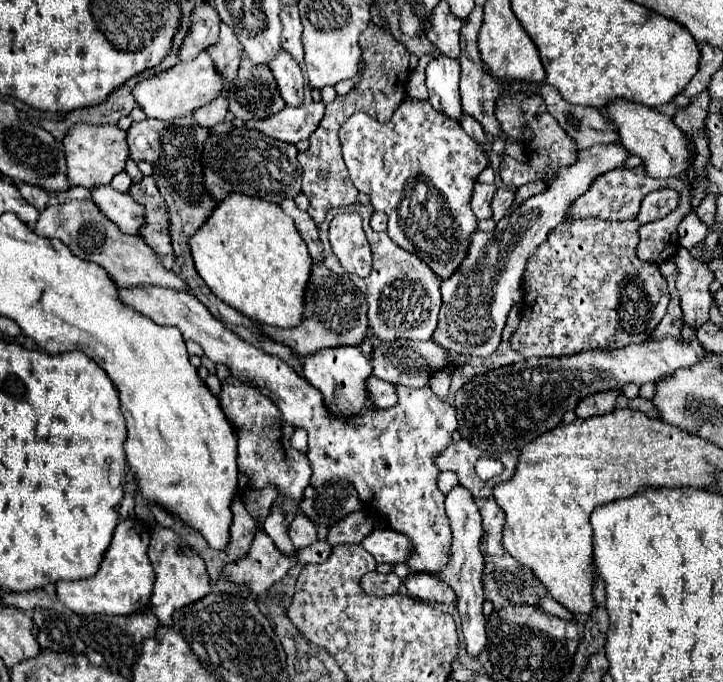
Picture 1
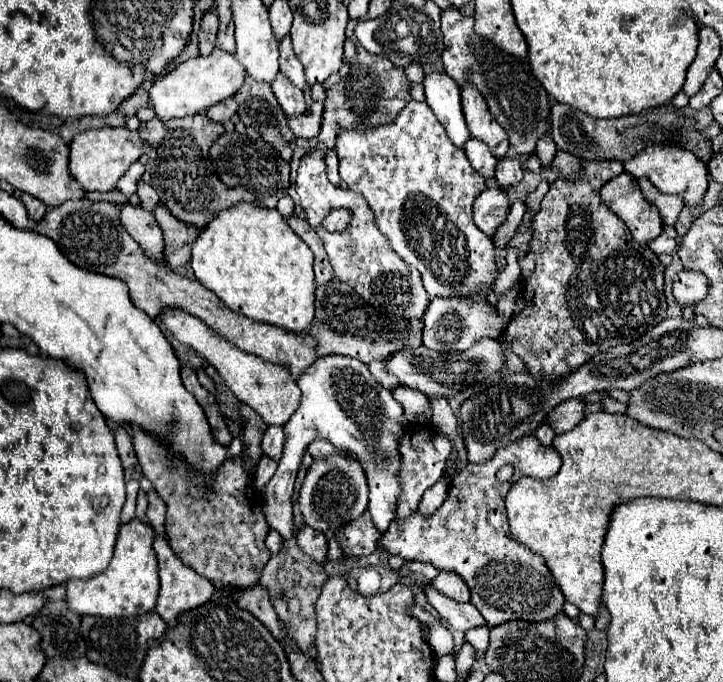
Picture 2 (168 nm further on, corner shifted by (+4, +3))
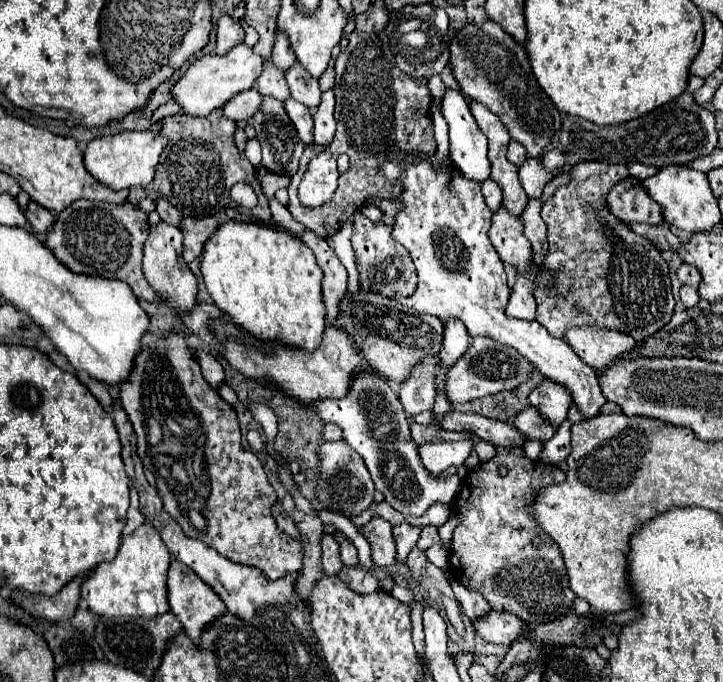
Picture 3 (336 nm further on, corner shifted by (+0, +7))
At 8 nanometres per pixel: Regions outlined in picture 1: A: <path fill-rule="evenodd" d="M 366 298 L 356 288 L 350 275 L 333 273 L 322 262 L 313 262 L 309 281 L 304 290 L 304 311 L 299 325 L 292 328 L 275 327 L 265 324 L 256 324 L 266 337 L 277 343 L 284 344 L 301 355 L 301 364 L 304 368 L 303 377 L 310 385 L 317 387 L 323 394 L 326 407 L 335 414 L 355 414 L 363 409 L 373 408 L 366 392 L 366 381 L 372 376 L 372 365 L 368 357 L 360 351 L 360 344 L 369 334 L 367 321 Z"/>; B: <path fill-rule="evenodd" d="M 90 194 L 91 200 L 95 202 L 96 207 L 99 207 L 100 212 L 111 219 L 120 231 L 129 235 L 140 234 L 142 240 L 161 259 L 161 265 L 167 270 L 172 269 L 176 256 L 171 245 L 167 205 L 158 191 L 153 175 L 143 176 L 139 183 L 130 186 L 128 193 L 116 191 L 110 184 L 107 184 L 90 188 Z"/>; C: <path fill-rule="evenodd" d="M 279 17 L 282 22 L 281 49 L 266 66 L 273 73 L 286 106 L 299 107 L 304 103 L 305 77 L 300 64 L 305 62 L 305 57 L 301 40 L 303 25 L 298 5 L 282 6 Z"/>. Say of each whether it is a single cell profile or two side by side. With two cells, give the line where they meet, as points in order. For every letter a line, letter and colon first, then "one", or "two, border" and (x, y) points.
A: two, border (358, 346), (340, 345), (326, 347), (312, 352), (302, 359)
B: two, border (127, 193), (141, 204), (144, 209), (142, 223), (138, 229), (139, 233)
C: two, border (281, 49), (283, 48), (299, 64)

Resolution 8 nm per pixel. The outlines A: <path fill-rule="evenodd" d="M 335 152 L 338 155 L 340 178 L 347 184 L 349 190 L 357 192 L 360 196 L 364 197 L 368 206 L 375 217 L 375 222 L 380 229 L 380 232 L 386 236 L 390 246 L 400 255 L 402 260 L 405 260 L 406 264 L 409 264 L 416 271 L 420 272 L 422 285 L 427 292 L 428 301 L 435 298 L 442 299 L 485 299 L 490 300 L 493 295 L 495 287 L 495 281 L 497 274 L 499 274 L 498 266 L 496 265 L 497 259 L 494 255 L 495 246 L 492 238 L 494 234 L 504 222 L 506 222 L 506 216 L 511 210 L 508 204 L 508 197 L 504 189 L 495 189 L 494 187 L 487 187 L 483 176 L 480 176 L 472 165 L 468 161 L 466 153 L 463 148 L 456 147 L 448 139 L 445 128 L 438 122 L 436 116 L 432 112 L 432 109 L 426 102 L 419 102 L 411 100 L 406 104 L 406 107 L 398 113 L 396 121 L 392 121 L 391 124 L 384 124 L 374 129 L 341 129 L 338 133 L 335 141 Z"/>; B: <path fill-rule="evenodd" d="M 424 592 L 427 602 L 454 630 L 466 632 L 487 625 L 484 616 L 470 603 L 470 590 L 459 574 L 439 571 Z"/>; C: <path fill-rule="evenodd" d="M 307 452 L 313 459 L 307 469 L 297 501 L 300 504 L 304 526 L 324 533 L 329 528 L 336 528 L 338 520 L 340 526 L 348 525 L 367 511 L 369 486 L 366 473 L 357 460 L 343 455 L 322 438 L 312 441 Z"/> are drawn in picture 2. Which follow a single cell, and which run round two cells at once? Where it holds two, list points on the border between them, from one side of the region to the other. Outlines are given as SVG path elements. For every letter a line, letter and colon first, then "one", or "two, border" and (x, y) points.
A: two, border (486, 186), (473, 201), (472, 219), (491, 239)
B: two, border (430, 586), (435, 587), (455, 601), (469, 601)
C: two, border (342, 455), (330, 454), (325, 458), (313, 459)

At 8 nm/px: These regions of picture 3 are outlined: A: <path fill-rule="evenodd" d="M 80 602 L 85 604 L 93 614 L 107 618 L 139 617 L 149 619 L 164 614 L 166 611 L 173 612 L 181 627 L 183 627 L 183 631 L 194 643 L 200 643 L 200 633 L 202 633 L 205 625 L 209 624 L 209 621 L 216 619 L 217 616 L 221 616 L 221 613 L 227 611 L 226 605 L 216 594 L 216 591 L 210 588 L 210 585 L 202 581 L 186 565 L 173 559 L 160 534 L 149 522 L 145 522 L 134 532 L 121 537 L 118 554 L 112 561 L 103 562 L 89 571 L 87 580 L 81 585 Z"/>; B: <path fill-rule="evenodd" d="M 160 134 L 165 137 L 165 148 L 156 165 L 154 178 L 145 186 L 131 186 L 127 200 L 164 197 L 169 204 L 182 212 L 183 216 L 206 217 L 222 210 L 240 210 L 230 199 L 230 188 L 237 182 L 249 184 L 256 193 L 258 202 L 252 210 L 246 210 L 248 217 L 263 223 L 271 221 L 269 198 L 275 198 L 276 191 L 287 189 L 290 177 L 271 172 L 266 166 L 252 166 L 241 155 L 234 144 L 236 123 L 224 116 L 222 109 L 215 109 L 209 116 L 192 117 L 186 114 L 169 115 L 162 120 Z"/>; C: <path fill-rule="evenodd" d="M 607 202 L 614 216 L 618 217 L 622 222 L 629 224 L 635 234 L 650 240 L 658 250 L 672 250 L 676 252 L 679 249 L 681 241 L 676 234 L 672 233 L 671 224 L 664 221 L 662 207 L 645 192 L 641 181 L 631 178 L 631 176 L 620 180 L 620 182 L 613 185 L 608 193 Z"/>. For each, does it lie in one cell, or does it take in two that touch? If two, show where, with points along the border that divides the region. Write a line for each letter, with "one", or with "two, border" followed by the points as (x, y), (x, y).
A: two, border (173, 559), (169, 564), (166, 575), (166, 596), (169, 610)
B: two, border (255, 168), (254, 172), (257, 183), (267, 199)
C: two, border (663, 221), (656, 224), (634, 222), (630, 225)

